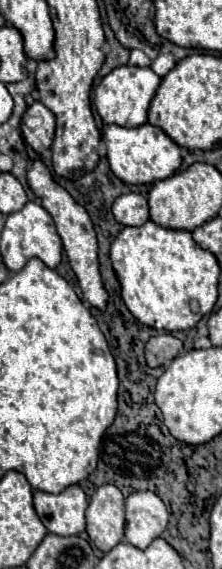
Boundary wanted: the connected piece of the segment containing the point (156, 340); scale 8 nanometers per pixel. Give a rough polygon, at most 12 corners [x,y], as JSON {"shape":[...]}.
{"shape":[[170,333],[146,343],[146,363],[164,367],[178,355],[182,341]]}

